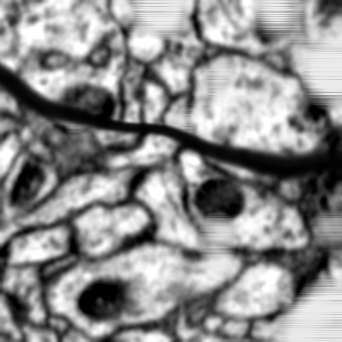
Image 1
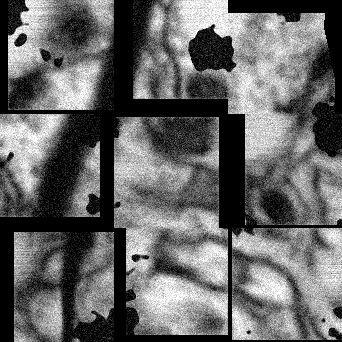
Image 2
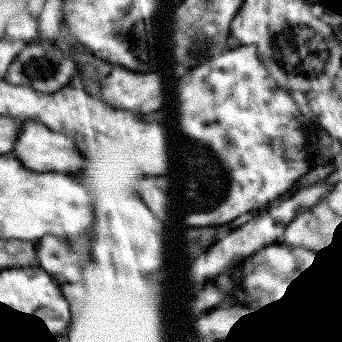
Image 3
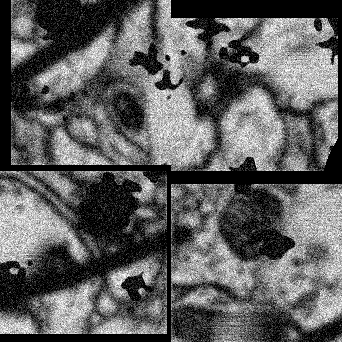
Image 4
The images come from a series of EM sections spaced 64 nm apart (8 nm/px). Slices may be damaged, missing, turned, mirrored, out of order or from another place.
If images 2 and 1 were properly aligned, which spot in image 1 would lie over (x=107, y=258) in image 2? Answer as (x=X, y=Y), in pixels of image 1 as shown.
(x=189, y=221)

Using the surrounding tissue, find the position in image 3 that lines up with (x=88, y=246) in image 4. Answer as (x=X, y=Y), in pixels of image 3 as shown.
(x=222, y=227)

